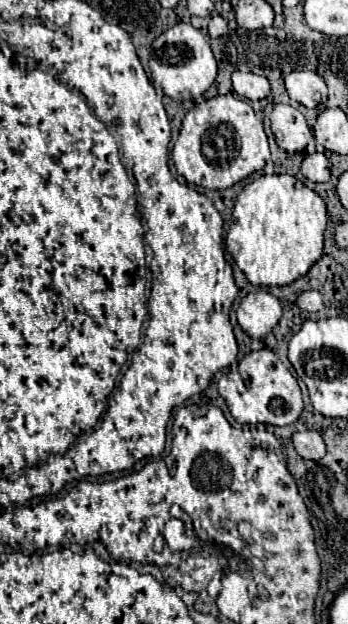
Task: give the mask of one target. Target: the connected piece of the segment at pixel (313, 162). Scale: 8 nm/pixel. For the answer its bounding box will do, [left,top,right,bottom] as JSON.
[301,148,331,182]

